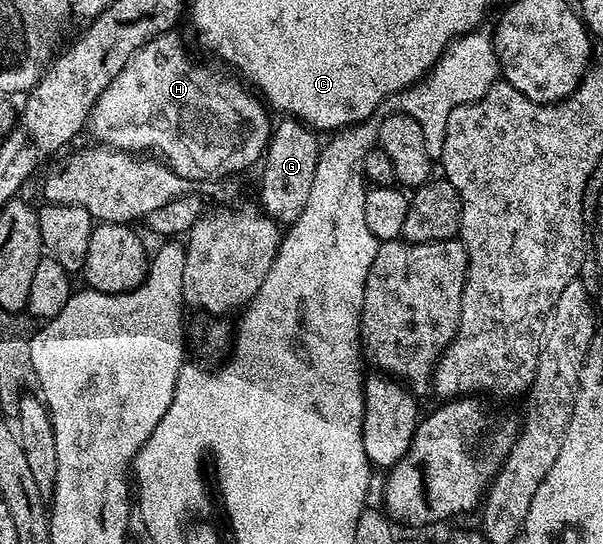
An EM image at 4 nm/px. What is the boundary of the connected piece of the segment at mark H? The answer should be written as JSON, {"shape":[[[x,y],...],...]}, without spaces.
{"shape":[[[170,31],[151,39],[151,43],[139,47],[139,51],[127,59],[127,67],[123,67],[123,71],[111,79],[107,91],[99,95],[95,107],[89,112],[88,132],[93,132],[97,140],[94,142],[110,149],[138,155],[156,155],[190,183],[232,178],[237,175],[233,173],[241,173],[253,164],[256,166],[264,158],[271,136],[270,110],[240,76],[224,68],[208,69],[205,65],[196,65],[189,58],[184,43],[175,34]]]}

